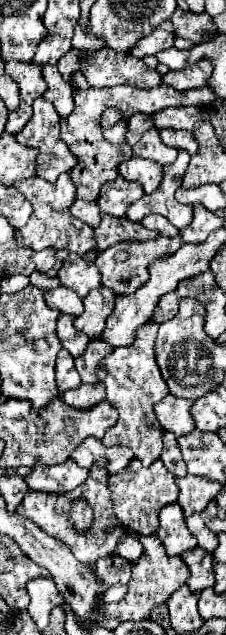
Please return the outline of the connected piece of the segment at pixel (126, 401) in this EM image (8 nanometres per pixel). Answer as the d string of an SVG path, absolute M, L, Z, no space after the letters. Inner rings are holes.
M149 321L147 325L139 327L135 333L133 345L115 349L111 355L101 359L99 371L97 371L97 377L107 389L107 401L119 411L119 419L115 427L111 427L101 441L105 447L113 447L113 445L129 447L145 467L149 467L161 455L163 427L157 423L153 407L169 395L167 383L163 381L159 367L155 363L153 345L155 345L157 329L159 325L155 321Z

